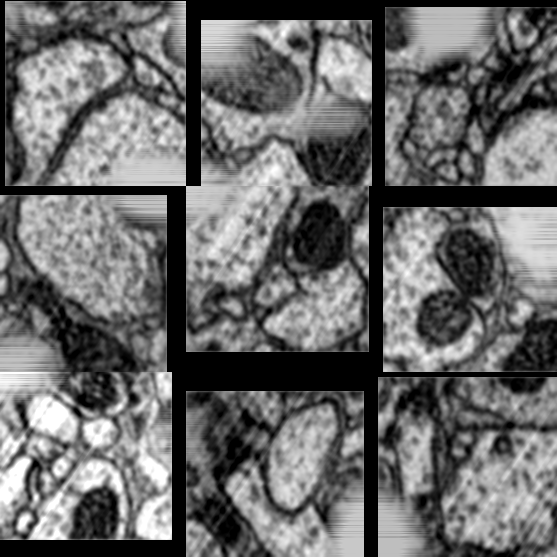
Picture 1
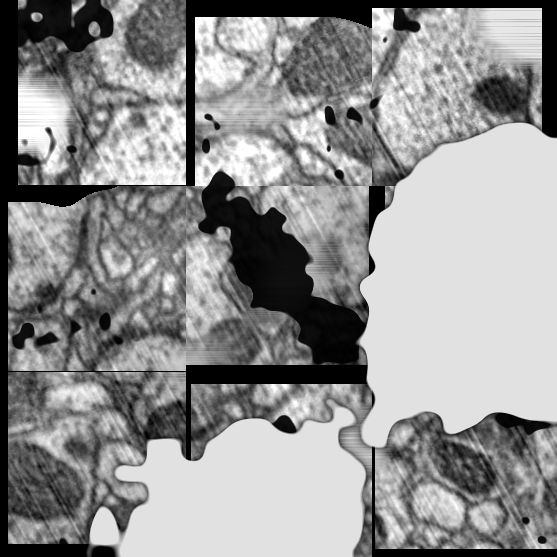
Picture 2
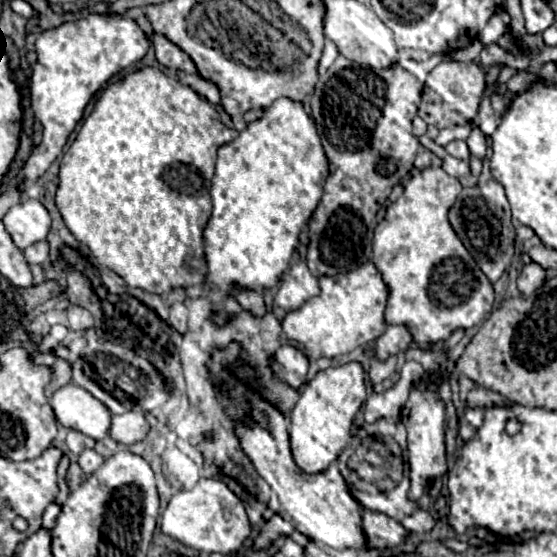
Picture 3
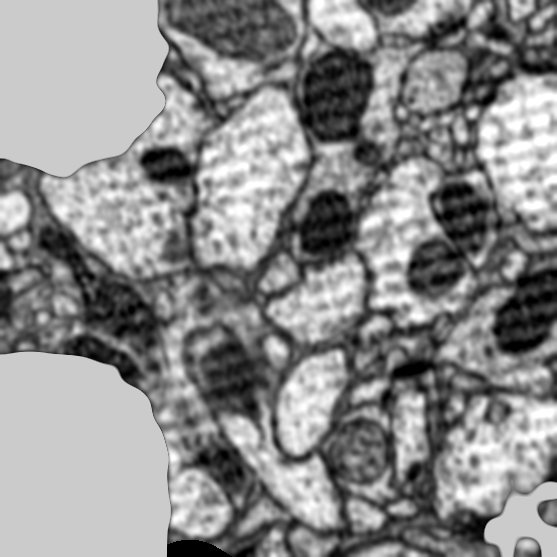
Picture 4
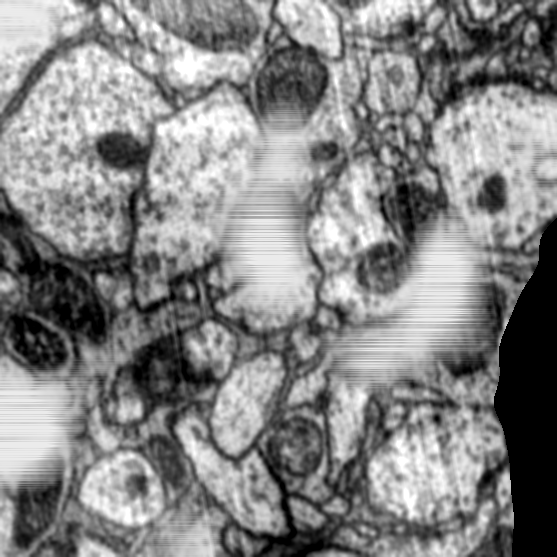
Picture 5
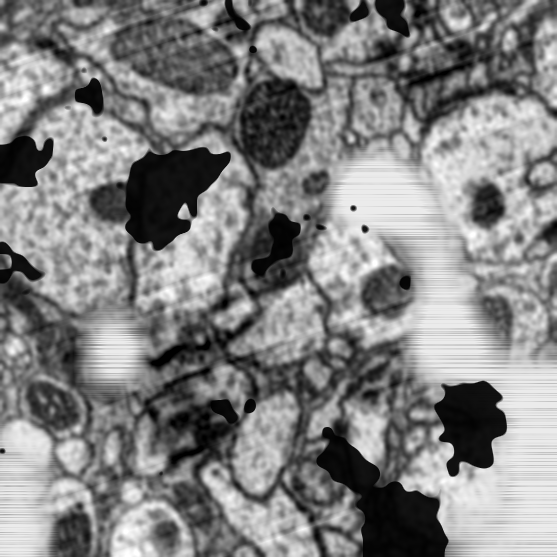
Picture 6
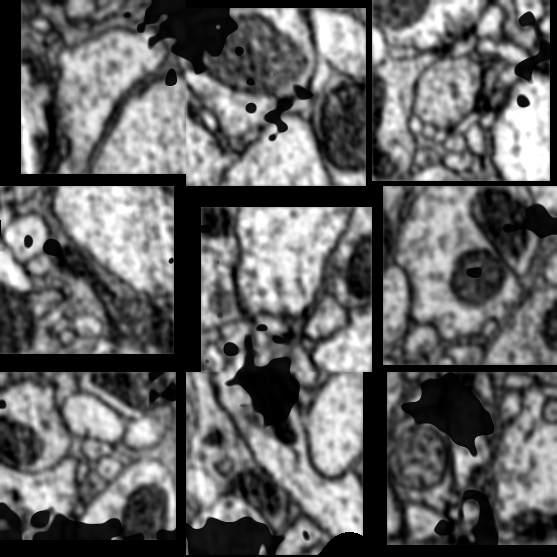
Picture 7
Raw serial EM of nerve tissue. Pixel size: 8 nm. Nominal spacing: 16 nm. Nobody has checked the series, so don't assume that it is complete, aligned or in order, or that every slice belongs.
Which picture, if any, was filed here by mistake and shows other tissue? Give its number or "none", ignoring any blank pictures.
none

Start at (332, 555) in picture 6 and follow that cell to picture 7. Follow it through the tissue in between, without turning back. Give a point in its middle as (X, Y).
(424, 524)

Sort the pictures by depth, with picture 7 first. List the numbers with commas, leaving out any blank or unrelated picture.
7, 4, 3, 1, 2, 5, 6

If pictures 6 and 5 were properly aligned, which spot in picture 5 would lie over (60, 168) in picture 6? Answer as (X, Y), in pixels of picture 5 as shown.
(71, 110)

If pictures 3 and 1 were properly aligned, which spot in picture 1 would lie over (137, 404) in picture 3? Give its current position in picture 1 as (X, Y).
(106, 410)

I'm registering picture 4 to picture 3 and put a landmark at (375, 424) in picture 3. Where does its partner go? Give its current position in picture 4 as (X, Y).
(359, 411)

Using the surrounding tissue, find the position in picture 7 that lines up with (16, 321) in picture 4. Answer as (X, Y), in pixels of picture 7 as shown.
(41, 343)

